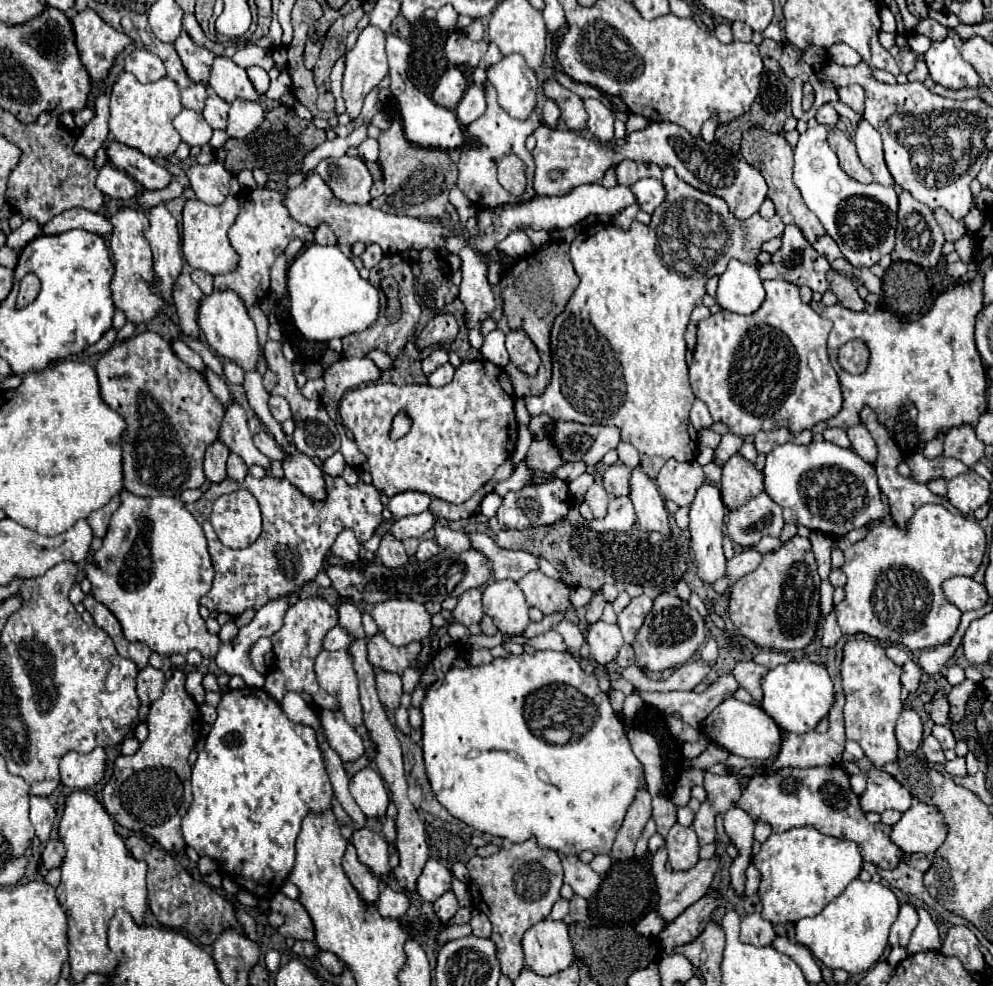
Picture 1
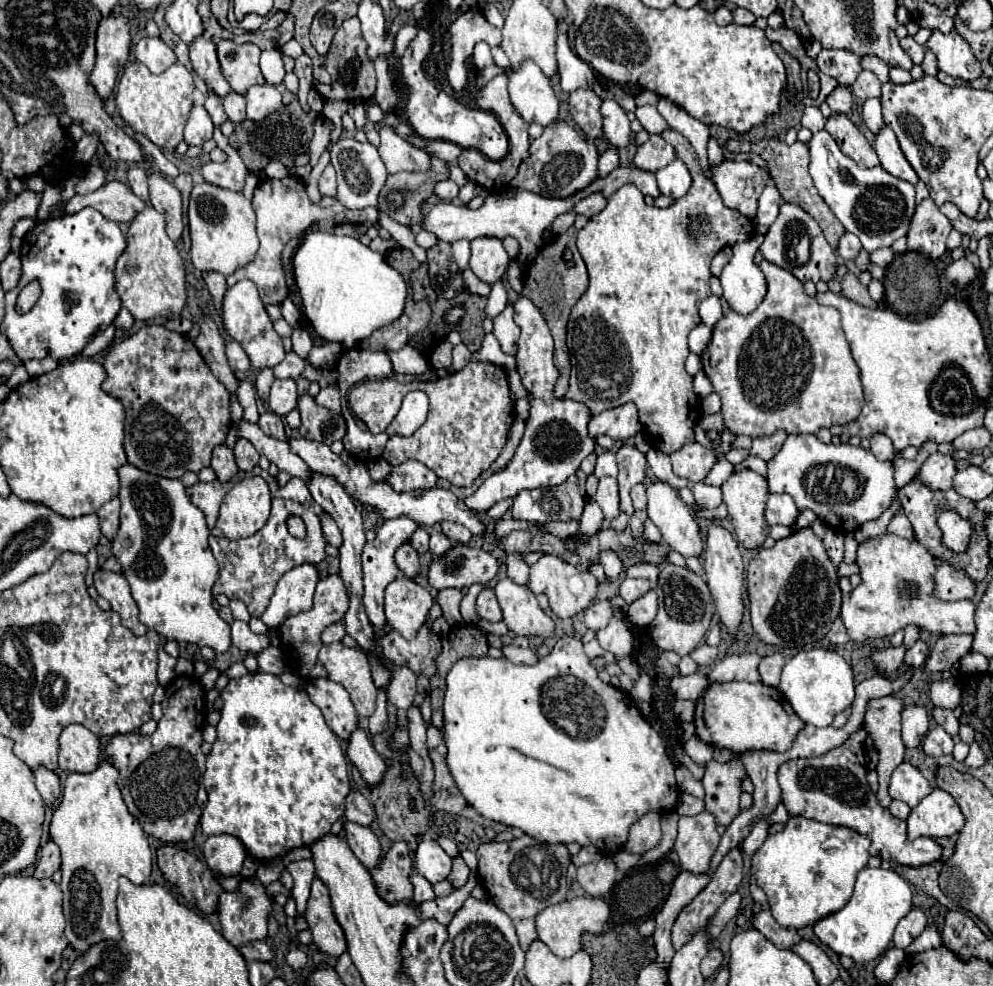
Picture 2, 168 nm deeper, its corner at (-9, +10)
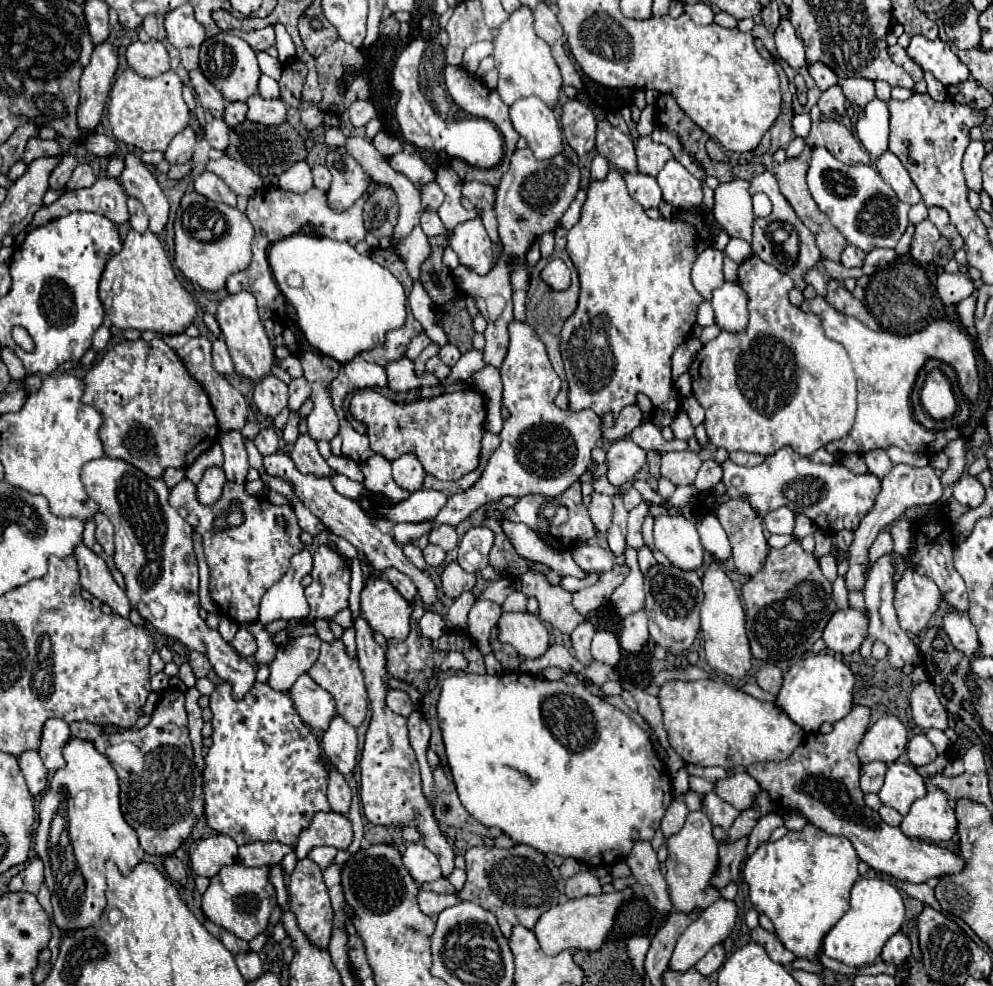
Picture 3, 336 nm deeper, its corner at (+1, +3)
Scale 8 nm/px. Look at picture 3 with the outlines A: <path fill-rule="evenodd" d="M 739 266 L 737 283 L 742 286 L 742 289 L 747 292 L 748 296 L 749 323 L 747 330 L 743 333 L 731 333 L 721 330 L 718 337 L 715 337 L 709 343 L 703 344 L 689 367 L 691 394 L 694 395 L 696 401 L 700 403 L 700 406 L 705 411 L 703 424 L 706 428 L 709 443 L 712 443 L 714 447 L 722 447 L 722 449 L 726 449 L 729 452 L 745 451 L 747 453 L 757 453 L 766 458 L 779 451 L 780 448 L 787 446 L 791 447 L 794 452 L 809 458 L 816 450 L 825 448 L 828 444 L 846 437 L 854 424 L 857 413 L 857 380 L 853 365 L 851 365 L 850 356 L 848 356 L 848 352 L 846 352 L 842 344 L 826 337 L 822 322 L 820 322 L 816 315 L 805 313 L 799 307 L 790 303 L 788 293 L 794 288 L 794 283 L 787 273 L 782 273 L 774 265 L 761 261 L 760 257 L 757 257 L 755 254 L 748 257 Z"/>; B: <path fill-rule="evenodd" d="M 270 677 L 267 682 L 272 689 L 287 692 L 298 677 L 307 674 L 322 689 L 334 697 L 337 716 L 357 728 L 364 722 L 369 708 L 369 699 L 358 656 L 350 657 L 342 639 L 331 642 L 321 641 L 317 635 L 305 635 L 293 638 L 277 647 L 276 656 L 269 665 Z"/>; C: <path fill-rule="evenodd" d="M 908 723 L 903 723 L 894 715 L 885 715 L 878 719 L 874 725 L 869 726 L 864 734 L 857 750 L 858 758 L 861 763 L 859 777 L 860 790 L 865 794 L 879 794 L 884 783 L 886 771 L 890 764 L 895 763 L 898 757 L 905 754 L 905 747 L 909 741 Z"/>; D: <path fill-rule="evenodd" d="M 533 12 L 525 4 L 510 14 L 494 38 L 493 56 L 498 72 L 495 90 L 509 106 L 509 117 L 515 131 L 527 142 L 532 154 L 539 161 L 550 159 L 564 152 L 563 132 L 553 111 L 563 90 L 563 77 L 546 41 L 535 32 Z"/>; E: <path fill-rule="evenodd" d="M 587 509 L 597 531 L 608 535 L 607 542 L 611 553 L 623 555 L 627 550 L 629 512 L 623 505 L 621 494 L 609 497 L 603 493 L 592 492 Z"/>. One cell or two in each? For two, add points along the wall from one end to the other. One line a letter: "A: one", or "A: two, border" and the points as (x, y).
A: one
B: two, border (323, 642), (319, 647), (317, 659), (307, 670), (307, 674)
C: two, border (861, 764), (872, 760), (881, 760), (887, 766)
D: two, border (509, 106), (520, 98), (534, 95), (552, 108)
E: two, border (613, 497), (613, 512), (611, 524), (606, 531), (607, 533)

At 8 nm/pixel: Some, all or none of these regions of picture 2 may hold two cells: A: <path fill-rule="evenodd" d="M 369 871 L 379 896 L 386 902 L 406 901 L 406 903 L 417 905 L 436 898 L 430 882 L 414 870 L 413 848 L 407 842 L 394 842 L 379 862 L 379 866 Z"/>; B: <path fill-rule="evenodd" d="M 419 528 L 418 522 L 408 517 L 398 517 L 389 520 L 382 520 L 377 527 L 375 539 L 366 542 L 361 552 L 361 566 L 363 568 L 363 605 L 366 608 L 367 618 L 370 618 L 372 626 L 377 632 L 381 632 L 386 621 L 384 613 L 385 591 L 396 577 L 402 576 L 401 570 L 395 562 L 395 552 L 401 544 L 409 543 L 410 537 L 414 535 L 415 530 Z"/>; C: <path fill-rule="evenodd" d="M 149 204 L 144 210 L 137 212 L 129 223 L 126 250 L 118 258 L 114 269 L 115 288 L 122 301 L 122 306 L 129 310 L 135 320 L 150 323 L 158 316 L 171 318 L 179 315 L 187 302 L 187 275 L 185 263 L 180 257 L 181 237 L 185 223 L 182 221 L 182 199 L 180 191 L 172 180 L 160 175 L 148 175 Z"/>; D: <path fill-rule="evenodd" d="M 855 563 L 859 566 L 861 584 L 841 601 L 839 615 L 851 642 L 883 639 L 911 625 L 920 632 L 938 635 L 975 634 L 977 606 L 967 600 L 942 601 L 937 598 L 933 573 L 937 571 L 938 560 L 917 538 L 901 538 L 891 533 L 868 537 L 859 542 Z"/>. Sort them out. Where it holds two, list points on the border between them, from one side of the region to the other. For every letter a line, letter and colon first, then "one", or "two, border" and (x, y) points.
A: two, border (413, 869), (408, 877), (412, 887), (411, 902)
B: one
C: two, border (149, 204), (162, 215), (167, 236), (178, 246)
D: one

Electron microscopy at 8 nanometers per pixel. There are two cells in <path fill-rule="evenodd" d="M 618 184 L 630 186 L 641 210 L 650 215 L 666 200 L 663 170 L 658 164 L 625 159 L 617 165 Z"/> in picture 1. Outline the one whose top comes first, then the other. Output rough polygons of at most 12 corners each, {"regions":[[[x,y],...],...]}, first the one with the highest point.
{"regions":[[[625,159],[618,184],[631,187],[645,177],[663,179],[658,164]],[[645,177],[632,188],[650,215],[668,196],[663,179]]]}

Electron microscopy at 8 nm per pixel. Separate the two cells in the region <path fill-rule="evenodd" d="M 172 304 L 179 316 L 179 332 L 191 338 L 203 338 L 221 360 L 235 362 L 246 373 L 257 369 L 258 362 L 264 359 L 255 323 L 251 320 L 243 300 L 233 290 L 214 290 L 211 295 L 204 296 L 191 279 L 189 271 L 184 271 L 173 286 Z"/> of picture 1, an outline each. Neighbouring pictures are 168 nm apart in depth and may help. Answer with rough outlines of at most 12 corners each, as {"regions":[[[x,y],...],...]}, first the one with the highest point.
{"regions":[[[189,271],[172,289],[179,332],[202,338],[203,292]],[[214,290],[198,311],[202,338],[244,373],[264,359],[238,294]]]}

